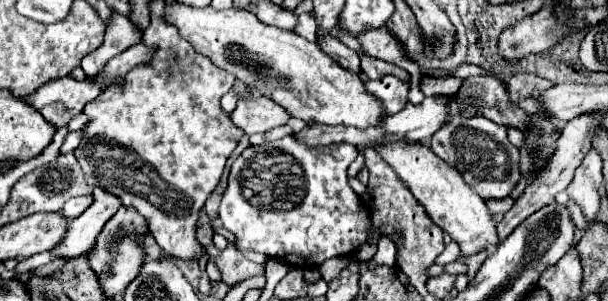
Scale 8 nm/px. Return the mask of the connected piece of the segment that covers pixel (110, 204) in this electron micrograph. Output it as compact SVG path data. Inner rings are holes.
M100 187L94 189L94 203L76 219L68 223L66 237L60 241L60 245L50 251L54 259L72 259L82 253L86 253L90 247L94 247L94 239L102 233L102 227L108 223L108 219L120 209L120 199L102 191Z

